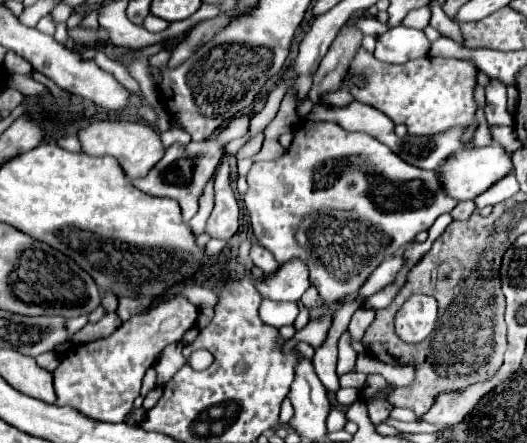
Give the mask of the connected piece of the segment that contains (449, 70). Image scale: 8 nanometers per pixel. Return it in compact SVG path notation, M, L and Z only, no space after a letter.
M359 48L347 68L345 80L349 78L361 78L361 84L353 84L349 86L349 90L353 92L355 100L365 102L365 104L373 104L377 110L381 110L383 114L387 114L395 124L405 124L407 132L413 136L433 136L433 134L441 134L451 130L453 126L461 126L465 130L465 136L461 136L461 144L467 146L473 140L473 132L477 130L477 102L475 102L475 86L477 86L477 66L473 64L473 60L457 60L457 58L417 58L417 60L409 60L405 64L385 64L379 62L371 52L367 52L365 48Z

